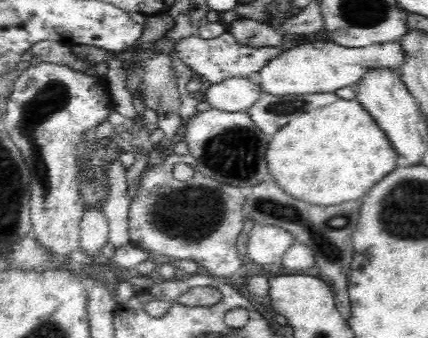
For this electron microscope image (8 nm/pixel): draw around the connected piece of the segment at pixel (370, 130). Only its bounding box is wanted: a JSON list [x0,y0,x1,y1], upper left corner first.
[265,99,398,206]

